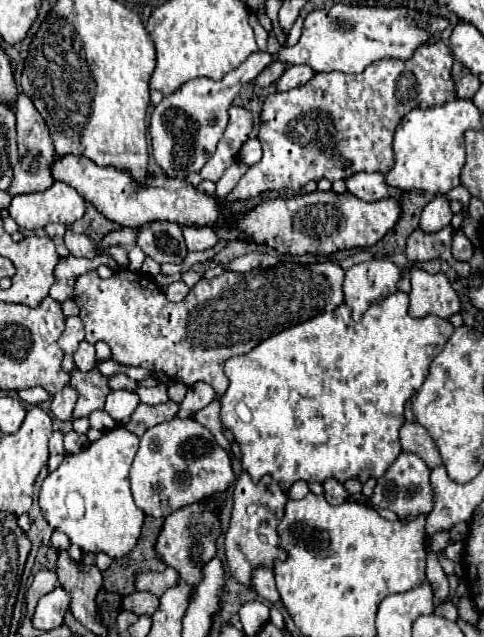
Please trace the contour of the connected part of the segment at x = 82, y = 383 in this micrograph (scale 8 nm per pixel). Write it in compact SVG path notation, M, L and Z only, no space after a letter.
M100 360L88 372L82 372L82 370L70 372L68 386L72 386L78 392L78 402L74 406L74 418L90 416L90 412L104 408L104 400L112 392L108 386L108 376L104 376L98 370L98 364Z

